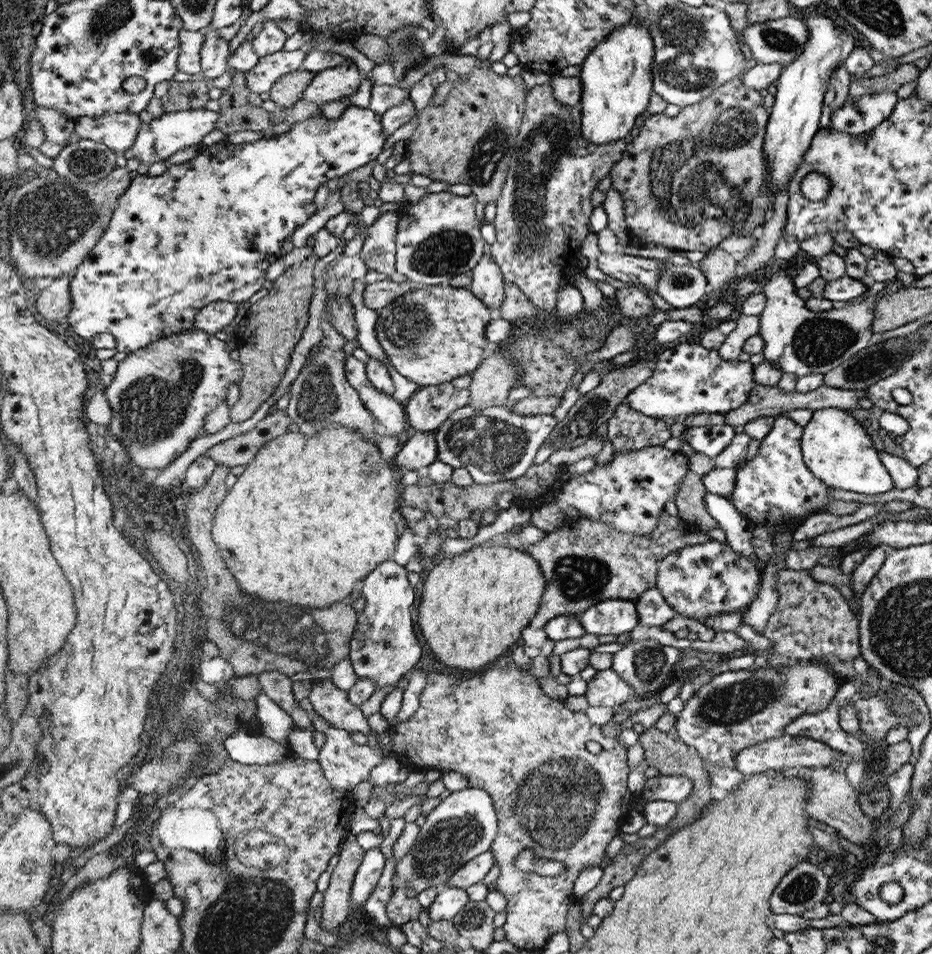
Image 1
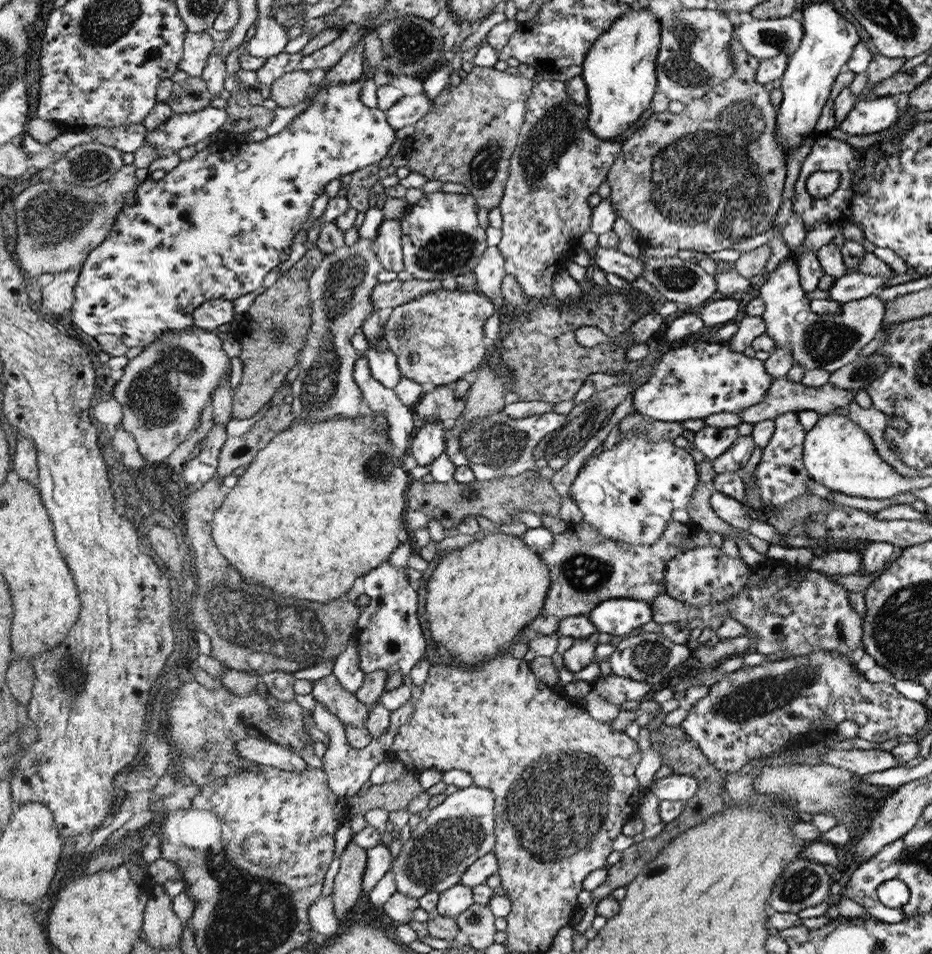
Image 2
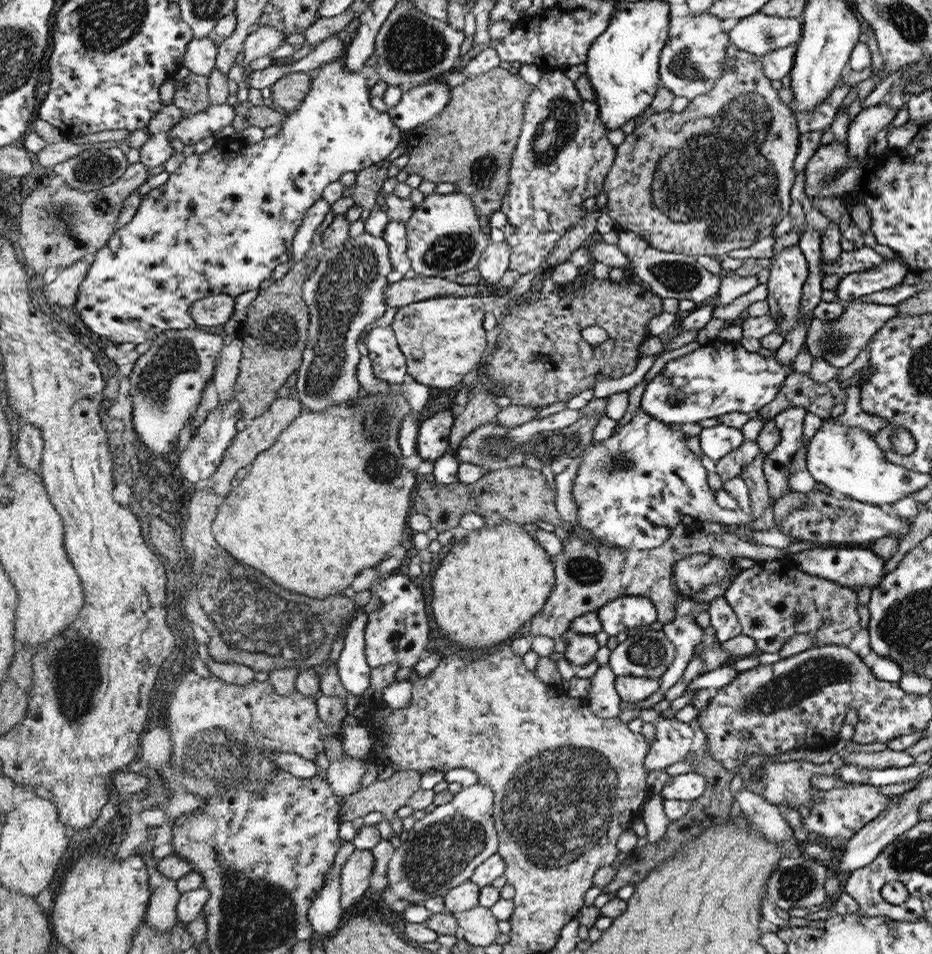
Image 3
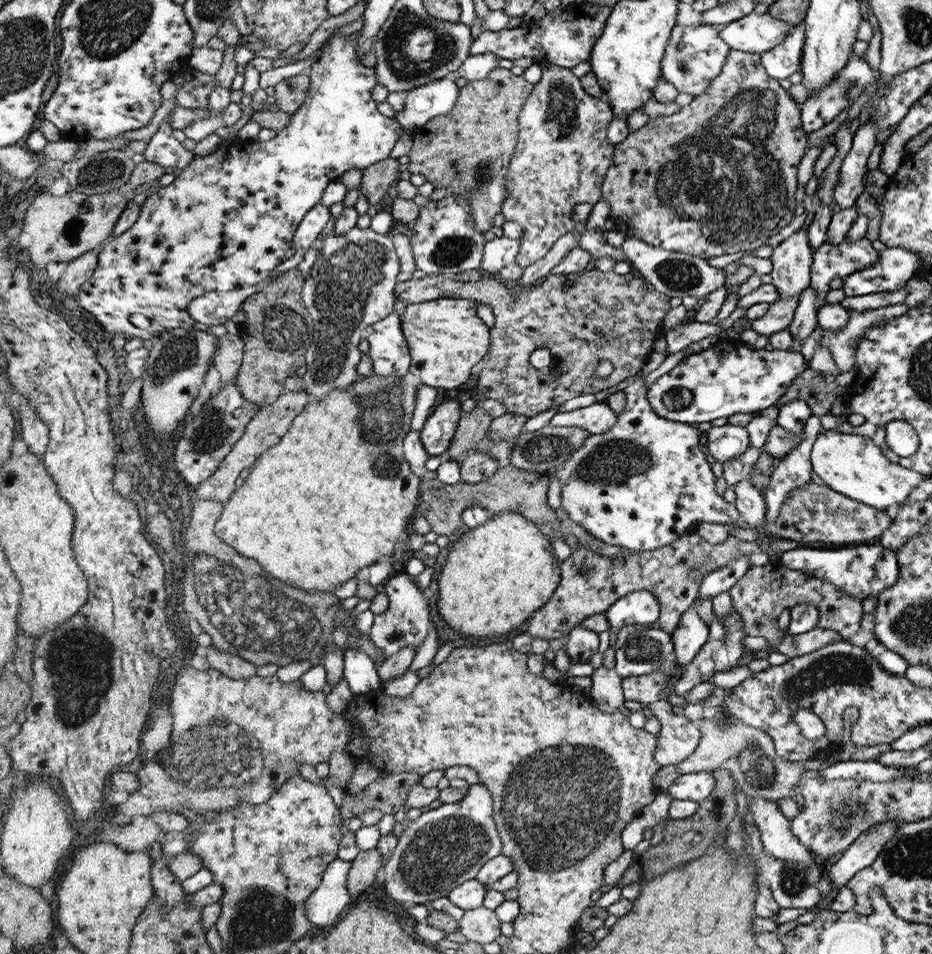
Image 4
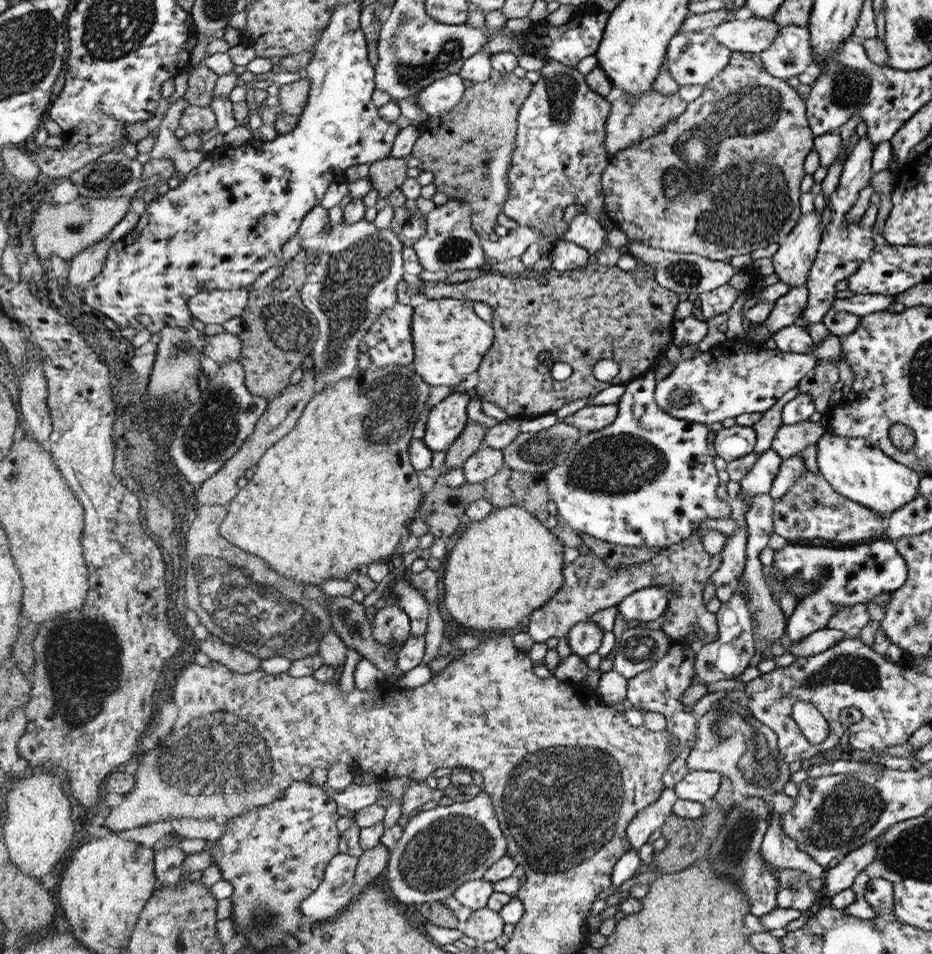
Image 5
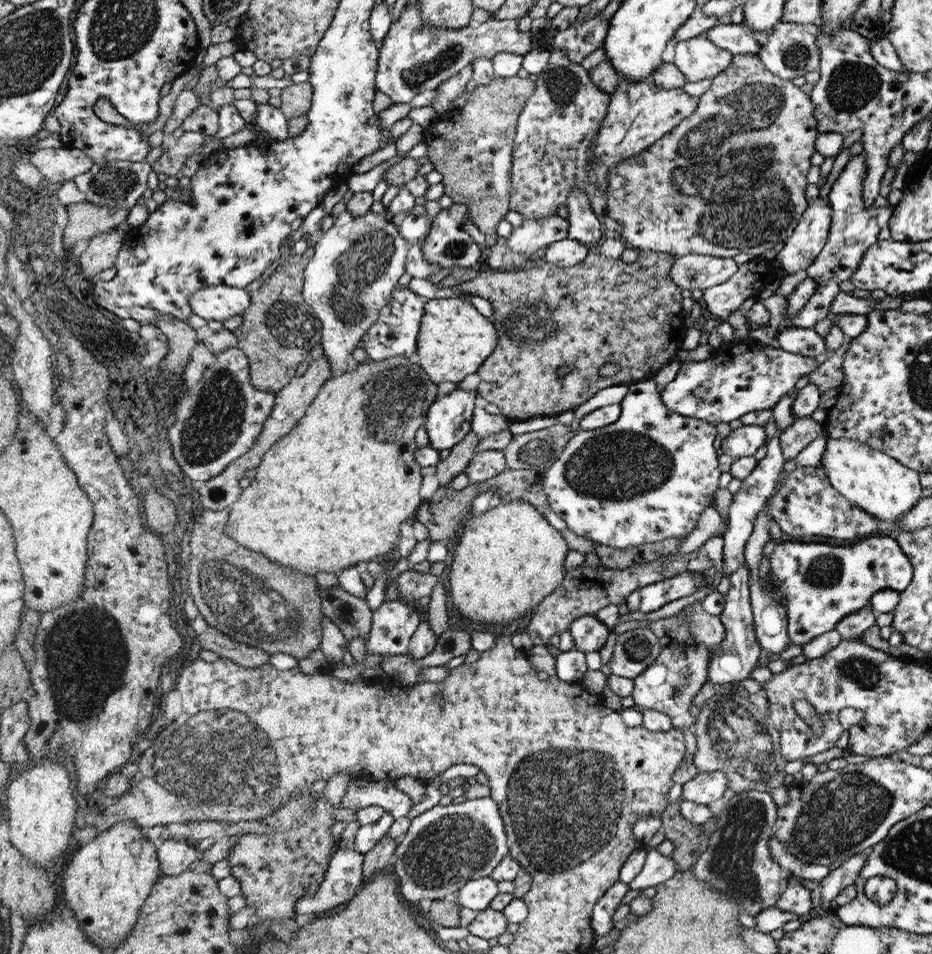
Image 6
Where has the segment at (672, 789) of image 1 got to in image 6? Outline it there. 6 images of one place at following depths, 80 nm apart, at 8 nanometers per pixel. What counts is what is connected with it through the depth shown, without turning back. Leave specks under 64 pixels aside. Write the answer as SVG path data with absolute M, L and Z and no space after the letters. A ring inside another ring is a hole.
M718 771L702 772L682 785L681 798L707 806L729 793L729 780L726 774Z

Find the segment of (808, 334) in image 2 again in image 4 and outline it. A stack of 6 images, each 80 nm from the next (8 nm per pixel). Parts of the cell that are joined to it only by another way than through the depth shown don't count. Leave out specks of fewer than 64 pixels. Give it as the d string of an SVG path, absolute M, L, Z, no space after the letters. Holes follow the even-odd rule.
M798 229L777 246L769 258L774 266L770 273L771 284L780 293L778 301L798 297L811 284L815 252L808 245L808 229ZM904 304L885 306L884 308L852 311L849 313L848 322L837 331L832 329L822 329L819 345L832 351L832 357L838 370L842 372L850 371L856 363L856 347L861 338L873 327L873 324L882 320L886 323L895 316L902 316L909 307Z

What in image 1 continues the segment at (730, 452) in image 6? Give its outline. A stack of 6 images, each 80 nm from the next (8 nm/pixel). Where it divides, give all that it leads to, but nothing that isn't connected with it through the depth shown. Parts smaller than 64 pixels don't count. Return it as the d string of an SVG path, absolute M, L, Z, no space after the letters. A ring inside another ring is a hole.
M726 423L711 427L687 427L681 440L688 442L696 453L715 458L730 444L735 434L734 427Z

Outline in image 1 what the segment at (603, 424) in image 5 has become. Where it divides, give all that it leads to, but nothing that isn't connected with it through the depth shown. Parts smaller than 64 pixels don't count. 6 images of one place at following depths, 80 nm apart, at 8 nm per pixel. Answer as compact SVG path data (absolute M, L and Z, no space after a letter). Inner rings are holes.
M472 405L454 409L439 427L433 430L436 444L438 444L438 459L452 468L466 468L474 483L490 484L496 481L519 479L534 464L534 456L548 434L554 430L558 422L553 414L524 416L506 405L490 405L488 408L478 409Z

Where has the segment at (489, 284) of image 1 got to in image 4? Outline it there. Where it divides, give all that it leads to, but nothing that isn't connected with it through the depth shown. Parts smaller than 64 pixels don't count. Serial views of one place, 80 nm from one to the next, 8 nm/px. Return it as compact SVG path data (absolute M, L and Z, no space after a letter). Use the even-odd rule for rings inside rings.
M506 236L495 238L484 244L484 262L481 269L484 276L498 275L505 264L514 263L520 252L520 238L511 240Z

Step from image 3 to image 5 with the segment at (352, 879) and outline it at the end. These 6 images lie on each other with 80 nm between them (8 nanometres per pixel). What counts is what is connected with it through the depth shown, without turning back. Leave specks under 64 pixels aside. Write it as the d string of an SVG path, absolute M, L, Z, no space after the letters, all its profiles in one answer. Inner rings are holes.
M381 842L374 848L365 850L358 859L358 866L354 871L354 890L356 896L381 873L384 873L389 852Z

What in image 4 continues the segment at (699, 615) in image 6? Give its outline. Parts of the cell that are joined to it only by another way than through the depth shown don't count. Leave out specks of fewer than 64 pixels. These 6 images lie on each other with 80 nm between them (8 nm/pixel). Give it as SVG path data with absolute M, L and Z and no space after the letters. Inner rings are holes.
M686 532L666 547L635 551L633 555L617 559L602 556L581 546L573 549L570 557L561 562L561 582L550 600L532 615L527 632L534 639L549 641L567 637L584 619L606 611L615 600L633 592L647 590L659 601L658 624L671 636L680 622L681 614L698 600L700 583L706 574L722 568L743 554L749 557L766 552L771 559L779 558L781 552L772 550L768 544L768 540L757 545L756 541L744 541L736 535L728 535L725 542L714 545L696 533Z

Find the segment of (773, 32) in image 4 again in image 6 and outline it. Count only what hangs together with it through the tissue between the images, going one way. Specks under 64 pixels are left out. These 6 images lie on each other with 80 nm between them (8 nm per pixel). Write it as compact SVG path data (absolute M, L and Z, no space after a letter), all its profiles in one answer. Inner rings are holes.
M746 22L713 26L705 36L734 55L759 53L770 42L768 31L756 31Z

